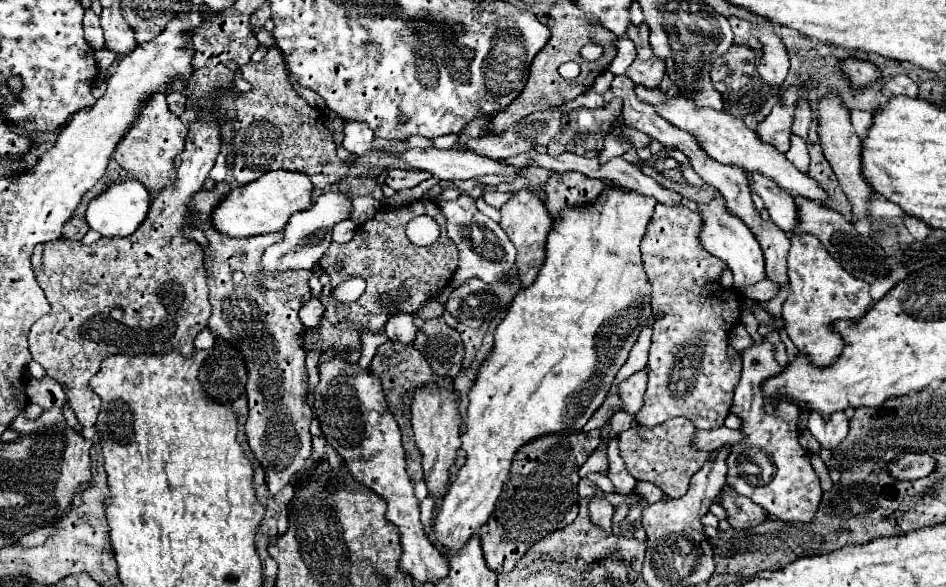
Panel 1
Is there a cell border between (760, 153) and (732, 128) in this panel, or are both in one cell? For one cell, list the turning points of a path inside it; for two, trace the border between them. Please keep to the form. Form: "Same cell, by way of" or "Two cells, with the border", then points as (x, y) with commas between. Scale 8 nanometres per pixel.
Same cell, by way of (745, 142)

